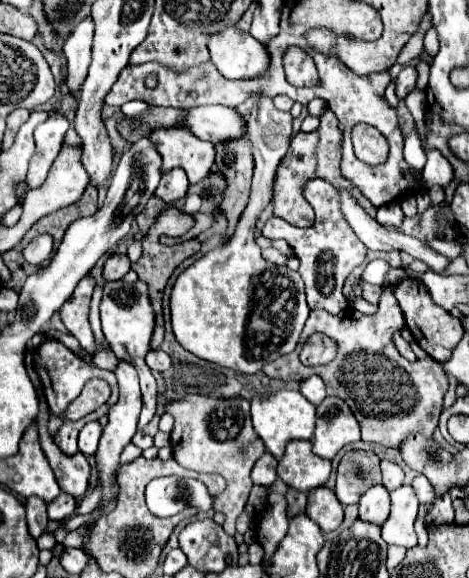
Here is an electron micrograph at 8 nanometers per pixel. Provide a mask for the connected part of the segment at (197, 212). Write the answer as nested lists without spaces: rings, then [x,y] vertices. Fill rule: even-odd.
[[[213,173],[213,175],[207,175],[205,179],[201,179],[197,185],[191,185],[185,199],[181,199],[181,205],[179,209],[187,215],[191,215],[195,219],[195,225],[191,227],[191,231],[183,233],[181,237],[167,237],[167,235],[161,235],[161,241],[165,245],[173,245],[175,241],[185,241],[185,239],[191,239],[191,237],[197,237],[201,231],[207,231],[213,223],[215,223],[215,217],[213,217],[213,211],[219,209],[219,203],[221,203],[221,197],[223,197],[223,185],[225,181],[219,179],[219,173]]]

